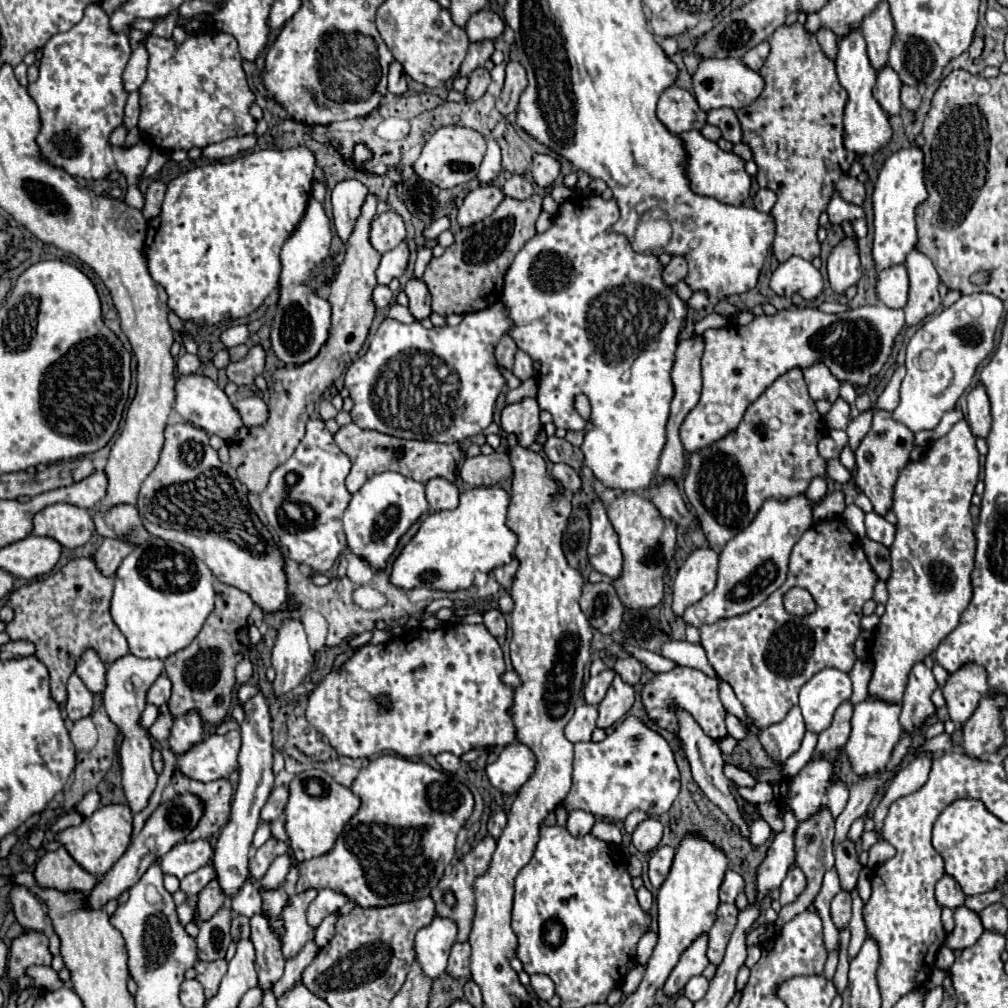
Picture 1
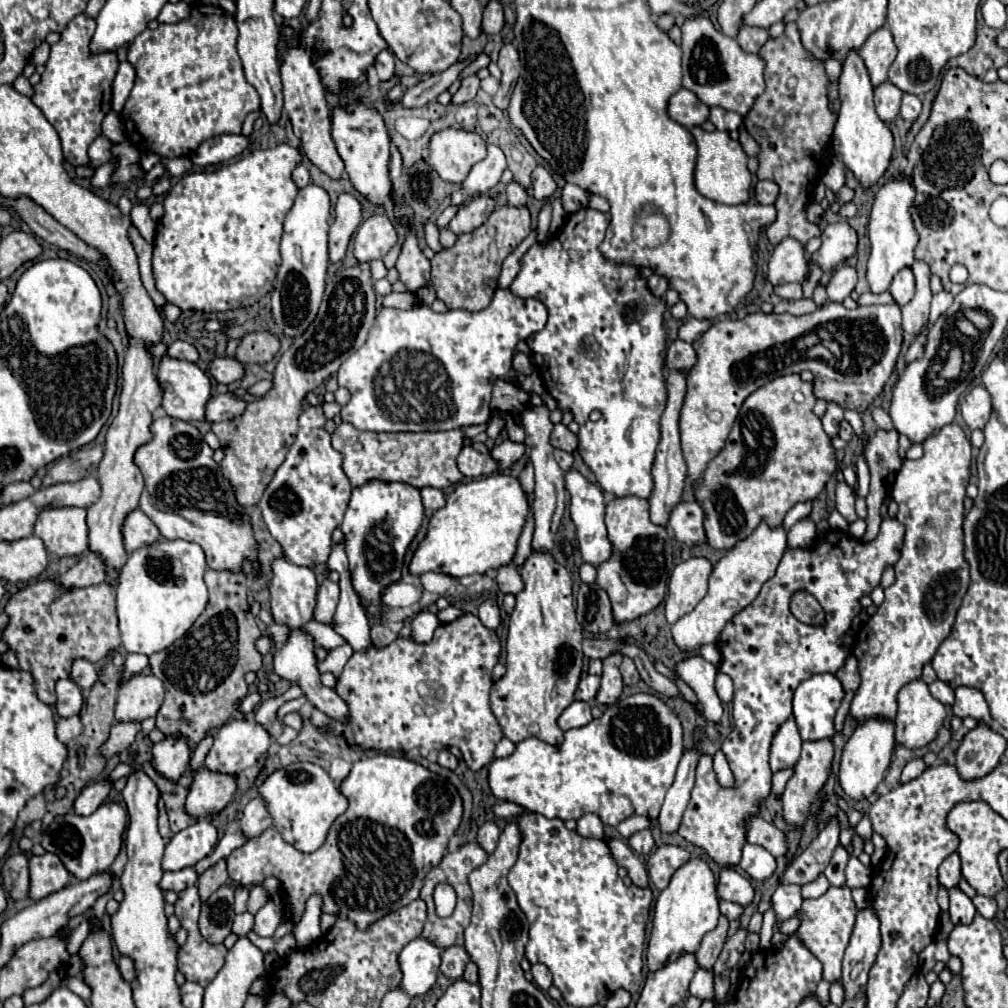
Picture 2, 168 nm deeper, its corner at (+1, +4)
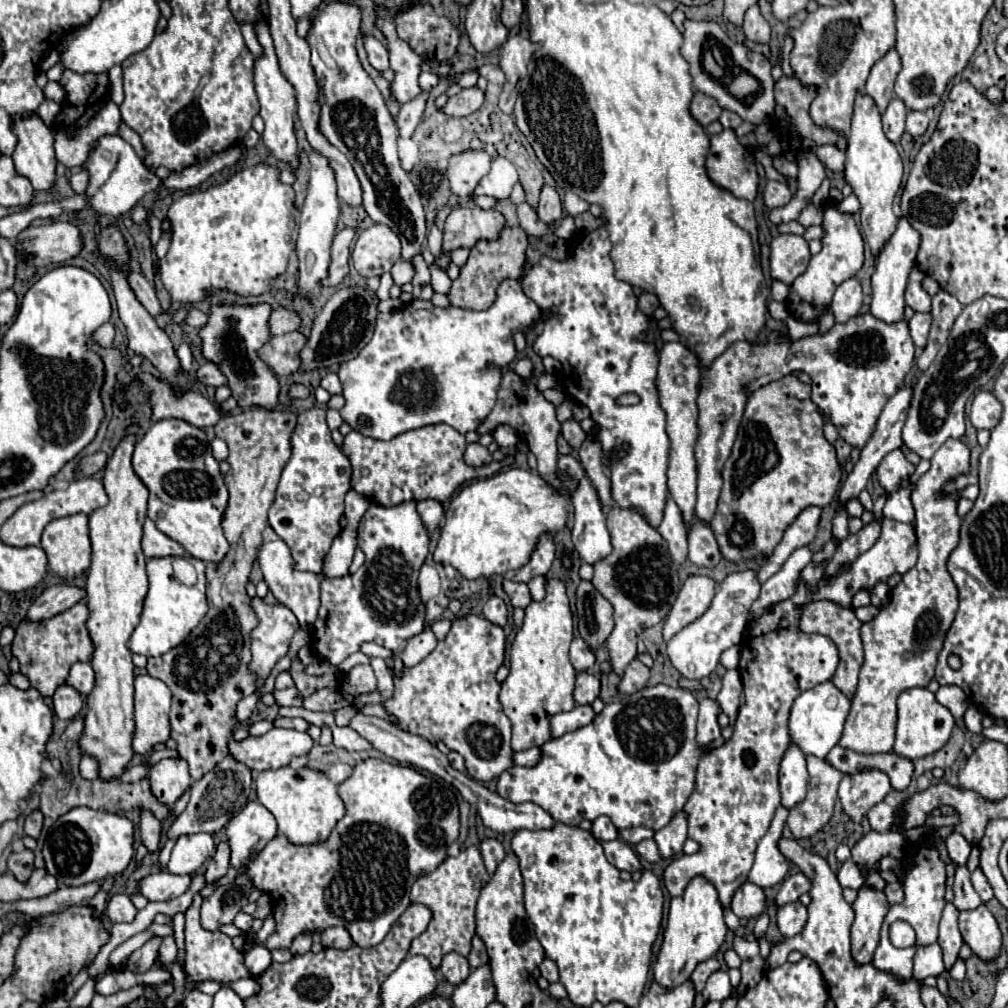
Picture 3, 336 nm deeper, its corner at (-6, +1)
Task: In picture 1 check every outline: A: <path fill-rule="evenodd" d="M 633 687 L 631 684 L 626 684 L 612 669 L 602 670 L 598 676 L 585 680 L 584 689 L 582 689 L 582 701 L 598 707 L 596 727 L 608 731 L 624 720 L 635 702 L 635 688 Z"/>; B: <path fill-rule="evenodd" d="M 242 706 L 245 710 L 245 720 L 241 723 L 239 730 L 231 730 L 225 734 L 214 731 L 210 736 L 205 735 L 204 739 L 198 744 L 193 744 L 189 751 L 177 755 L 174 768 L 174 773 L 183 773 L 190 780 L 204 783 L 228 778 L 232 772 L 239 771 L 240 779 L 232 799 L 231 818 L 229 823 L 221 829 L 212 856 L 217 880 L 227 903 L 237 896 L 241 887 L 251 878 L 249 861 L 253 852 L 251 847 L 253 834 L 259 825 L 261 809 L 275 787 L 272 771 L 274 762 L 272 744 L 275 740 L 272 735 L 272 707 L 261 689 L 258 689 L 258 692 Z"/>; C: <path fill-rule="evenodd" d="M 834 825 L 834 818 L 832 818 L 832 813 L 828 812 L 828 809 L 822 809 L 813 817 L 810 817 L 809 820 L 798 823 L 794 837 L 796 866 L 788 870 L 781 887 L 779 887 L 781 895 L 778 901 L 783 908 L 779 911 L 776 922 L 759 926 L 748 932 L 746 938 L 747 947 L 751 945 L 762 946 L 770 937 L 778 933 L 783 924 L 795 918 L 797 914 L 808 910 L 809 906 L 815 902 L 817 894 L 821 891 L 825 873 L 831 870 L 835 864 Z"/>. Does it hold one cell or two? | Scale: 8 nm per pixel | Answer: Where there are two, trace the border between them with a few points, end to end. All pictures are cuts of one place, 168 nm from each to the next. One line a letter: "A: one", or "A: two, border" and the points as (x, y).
A: two, border (616, 675), (607, 691), (598, 706)
B: two, border (239, 730), (241, 742), (237, 756), (238, 769)
C: two, border (796, 866), (804, 874), (806, 880), (805, 887), (797, 897), (782, 906)

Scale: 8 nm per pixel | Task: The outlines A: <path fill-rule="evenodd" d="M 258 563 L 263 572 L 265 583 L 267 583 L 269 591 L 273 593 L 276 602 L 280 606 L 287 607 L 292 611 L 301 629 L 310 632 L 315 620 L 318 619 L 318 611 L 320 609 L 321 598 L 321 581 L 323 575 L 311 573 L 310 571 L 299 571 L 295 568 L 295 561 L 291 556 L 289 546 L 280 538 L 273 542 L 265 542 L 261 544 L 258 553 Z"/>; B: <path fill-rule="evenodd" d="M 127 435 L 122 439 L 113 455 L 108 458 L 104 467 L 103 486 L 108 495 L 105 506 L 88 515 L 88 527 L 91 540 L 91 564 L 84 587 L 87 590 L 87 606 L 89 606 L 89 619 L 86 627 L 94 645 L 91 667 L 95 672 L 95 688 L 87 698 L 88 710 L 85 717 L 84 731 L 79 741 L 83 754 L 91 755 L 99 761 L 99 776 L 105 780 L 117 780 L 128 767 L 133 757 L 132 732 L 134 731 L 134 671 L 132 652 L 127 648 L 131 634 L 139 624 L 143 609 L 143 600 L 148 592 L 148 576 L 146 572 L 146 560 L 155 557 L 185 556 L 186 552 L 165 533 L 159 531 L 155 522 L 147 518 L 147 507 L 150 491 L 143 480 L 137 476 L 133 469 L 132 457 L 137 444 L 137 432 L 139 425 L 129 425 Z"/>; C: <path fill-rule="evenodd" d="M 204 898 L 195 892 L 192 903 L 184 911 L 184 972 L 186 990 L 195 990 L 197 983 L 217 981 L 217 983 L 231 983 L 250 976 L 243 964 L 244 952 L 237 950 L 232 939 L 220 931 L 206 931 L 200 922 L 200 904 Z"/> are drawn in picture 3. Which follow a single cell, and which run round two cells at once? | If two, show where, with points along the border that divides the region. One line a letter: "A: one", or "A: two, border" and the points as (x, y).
A: one
B: two, border (146, 517), (141, 528), (141, 550), (146, 559)
C: one

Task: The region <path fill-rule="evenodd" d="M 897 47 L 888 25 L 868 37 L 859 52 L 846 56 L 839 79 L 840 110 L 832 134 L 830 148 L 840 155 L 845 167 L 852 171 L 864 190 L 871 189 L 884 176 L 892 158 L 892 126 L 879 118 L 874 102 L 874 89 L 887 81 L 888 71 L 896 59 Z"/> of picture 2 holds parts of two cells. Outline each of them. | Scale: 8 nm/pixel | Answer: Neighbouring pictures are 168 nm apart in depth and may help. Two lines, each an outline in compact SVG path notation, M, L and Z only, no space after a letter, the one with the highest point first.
M888 25L871 34L864 46L860 48L858 55L870 75L873 89L886 82L890 66L897 56L897 47Z
M850 52L846 56L842 73L839 79L840 110L832 134L830 148L836 148L834 152L840 155L845 167L852 171L855 179L864 190L871 189L878 180L884 176L892 158L892 126L879 118L874 102L874 89L870 83L862 58L856 52Z

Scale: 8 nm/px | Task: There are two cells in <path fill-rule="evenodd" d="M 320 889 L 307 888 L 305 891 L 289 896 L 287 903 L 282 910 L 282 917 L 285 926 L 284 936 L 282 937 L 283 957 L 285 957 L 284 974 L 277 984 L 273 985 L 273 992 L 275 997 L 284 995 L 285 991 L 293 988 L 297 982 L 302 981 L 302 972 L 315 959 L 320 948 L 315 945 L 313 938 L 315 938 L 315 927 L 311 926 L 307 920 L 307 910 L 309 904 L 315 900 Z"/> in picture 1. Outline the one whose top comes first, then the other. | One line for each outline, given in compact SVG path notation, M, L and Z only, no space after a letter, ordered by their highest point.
M307 888L305 891L288 897L282 910L286 932L284 932L281 941L285 961L297 956L305 944L315 938L316 929L308 923L307 910L319 892L320 889Z
M309 941L297 956L287 960L284 966L284 974L277 984L273 985L273 992L275 997L284 995L285 991L293 988L297 982L302 981L302 972L315 959L320 948L315 945L315 942Z

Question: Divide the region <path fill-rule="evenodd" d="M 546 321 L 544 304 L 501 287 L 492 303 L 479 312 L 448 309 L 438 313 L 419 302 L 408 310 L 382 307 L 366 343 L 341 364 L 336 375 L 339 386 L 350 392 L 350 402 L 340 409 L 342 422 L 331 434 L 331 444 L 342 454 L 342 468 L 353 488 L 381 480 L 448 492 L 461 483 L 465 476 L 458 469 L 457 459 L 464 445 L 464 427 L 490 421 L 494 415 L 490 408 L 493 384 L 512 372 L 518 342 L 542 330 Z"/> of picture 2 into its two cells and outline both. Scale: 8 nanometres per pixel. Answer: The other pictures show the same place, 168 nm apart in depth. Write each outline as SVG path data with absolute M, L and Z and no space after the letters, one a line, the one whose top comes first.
M501 287L492 303L479 312L448 309L438 313L419 302L408 310L382 307L366 343L341 364L336 375L339 386L350 392L350 402L341 407L339 416L358 431L378 433L437 432L487 424L494 415L490 408L493 384L512 372L518 342L542 330L546 321L544 304Z
M341 422L331 434L331 444L342 454L342 468L353 488L381 480L409 484L419 489L438 488L448 492L465 478L457 465L464 436L463 429L437 432L361 432L352 424Z

